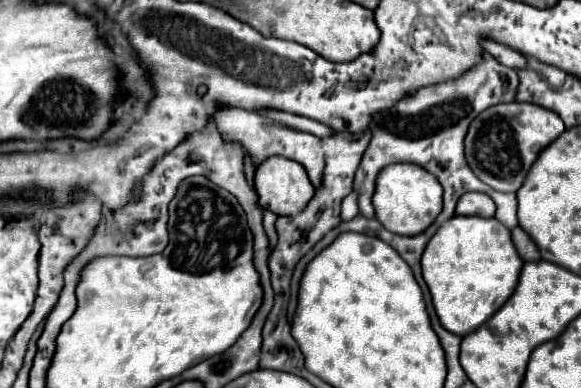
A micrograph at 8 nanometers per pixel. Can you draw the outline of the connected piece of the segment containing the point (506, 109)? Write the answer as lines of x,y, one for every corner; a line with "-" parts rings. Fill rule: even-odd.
503,102
483,110
465,136
465,156
481,182
499,192
517,192
539,152
565,130
559,114
531,102

